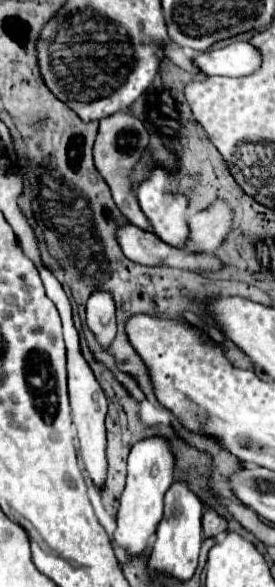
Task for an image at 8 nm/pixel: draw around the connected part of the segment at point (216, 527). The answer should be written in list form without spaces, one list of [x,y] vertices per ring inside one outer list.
[[[209,510],[203,516],[203,538],[215,538],[219,534],[223,534],[227,528],[227,520],[221,518],[215,510]]]

